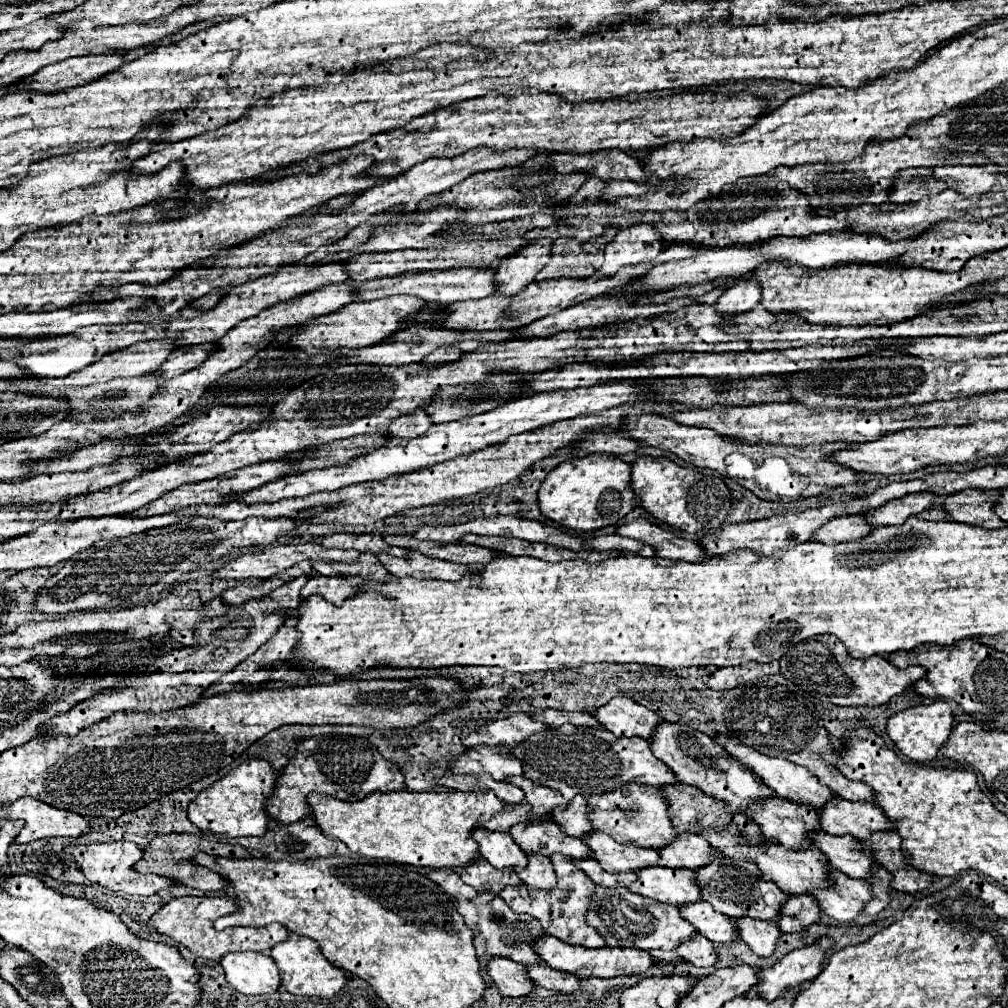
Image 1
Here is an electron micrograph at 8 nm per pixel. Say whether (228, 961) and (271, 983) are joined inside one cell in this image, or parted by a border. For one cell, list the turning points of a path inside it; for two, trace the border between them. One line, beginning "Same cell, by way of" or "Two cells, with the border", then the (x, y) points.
Same cell, by way of (238, 971)

